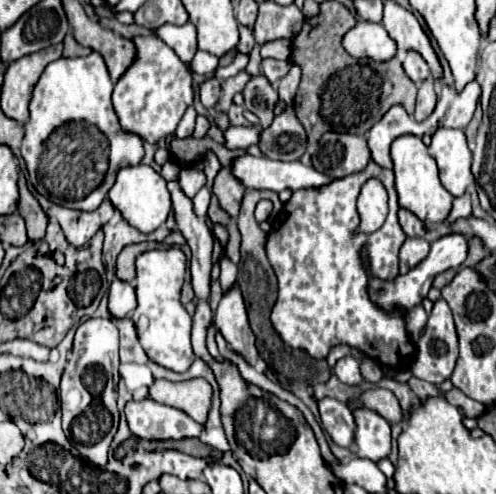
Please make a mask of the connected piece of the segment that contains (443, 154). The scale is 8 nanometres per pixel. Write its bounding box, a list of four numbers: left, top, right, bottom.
[429,128,473,196]

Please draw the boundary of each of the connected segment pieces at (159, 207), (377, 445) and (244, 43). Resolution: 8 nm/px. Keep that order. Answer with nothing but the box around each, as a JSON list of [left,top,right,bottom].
[[109,164,171,232],[353,408,391,462],[237,26,255,54]]

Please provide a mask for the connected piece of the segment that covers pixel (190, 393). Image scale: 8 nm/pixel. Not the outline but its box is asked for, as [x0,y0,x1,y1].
[149,378,211,424]

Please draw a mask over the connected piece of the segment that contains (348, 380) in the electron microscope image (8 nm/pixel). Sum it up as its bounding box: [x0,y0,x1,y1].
[333,356,363,386]

